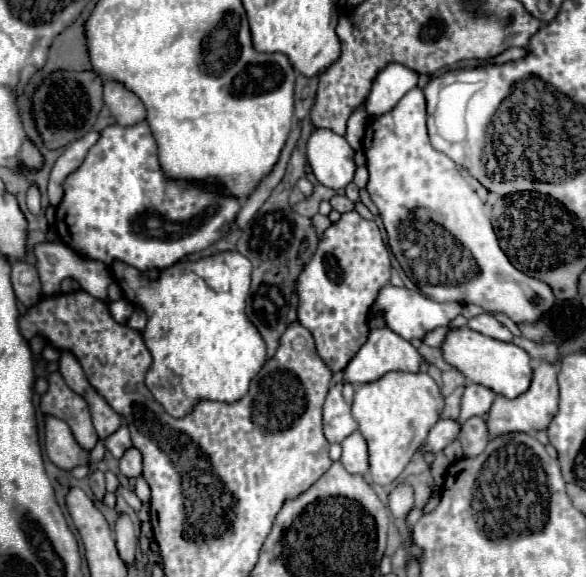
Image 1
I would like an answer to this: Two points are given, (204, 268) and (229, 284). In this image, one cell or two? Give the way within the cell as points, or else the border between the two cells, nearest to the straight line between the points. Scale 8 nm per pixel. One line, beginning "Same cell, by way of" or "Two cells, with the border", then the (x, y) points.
Same cell, by way of (217, 276)

